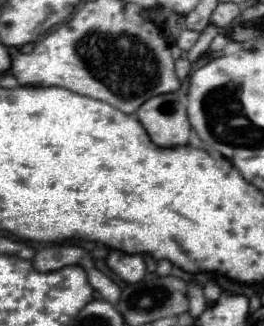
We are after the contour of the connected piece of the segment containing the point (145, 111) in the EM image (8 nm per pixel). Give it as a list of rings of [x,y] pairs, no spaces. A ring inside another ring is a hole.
[[[180,93],[154,95],[136,111],[138,121],[158,147],[186,145],[190,123],[186,117],[186,97]]]

